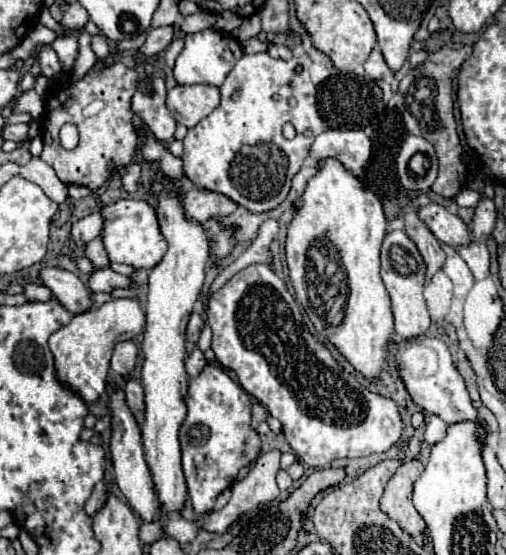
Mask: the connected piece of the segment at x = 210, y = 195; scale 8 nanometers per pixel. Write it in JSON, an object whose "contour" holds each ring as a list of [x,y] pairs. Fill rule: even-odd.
{"contour":[[[193,187],[181,199],[181,205],[183,205],[187,219],[197,221],[197,223],[205,223],[211,217],[225,217],[237,209],[237,205],[225,195],[219,195],[207,189],[199,189],[199,187]]]}

